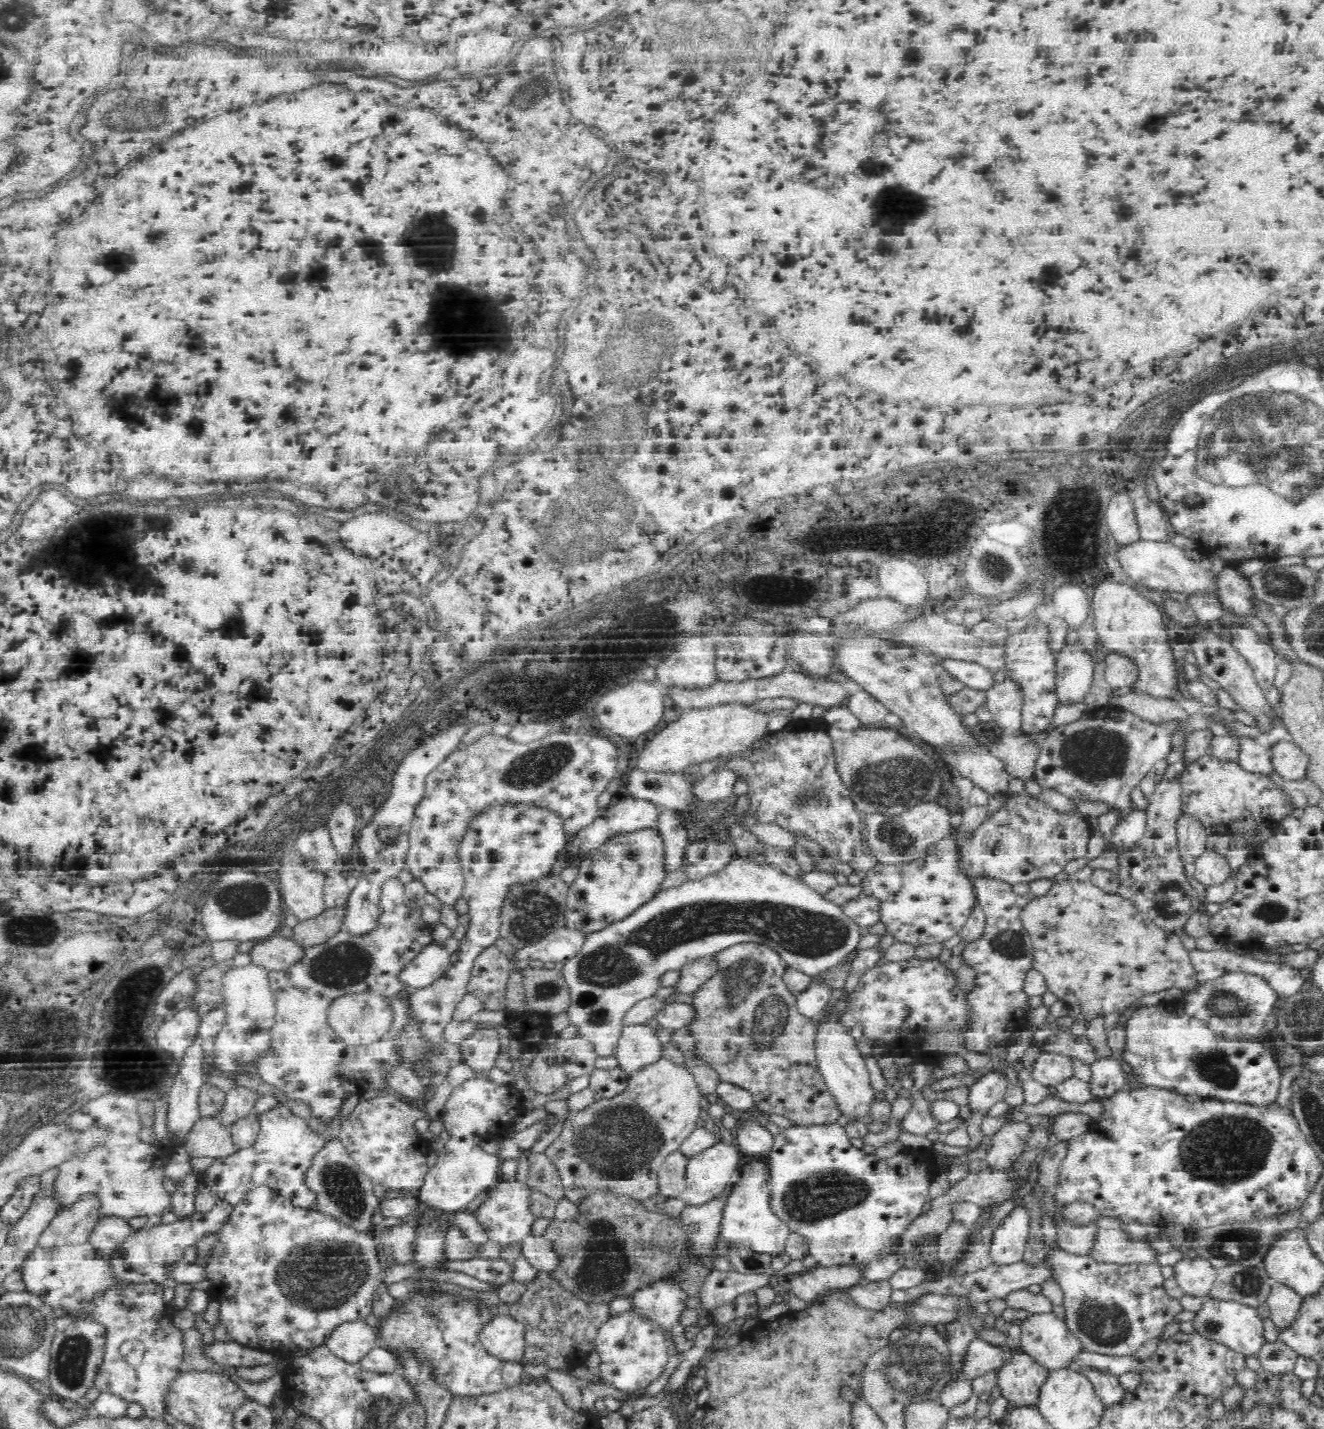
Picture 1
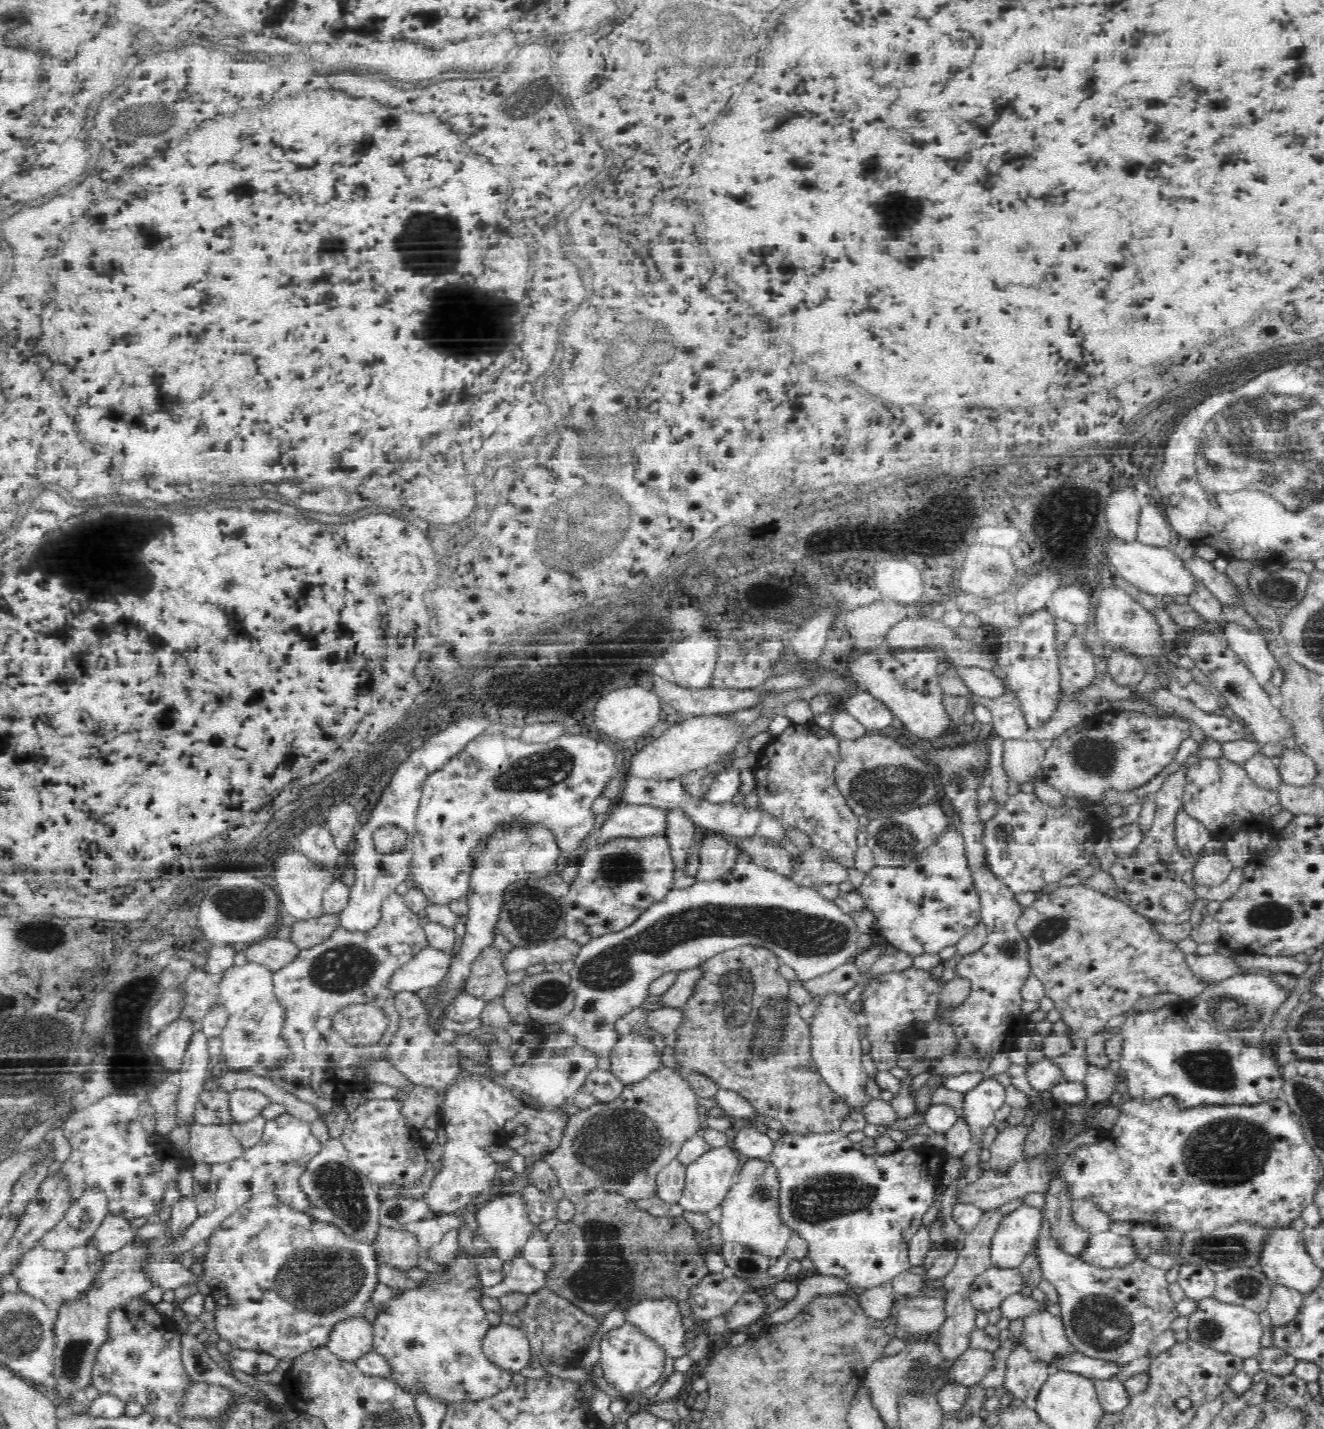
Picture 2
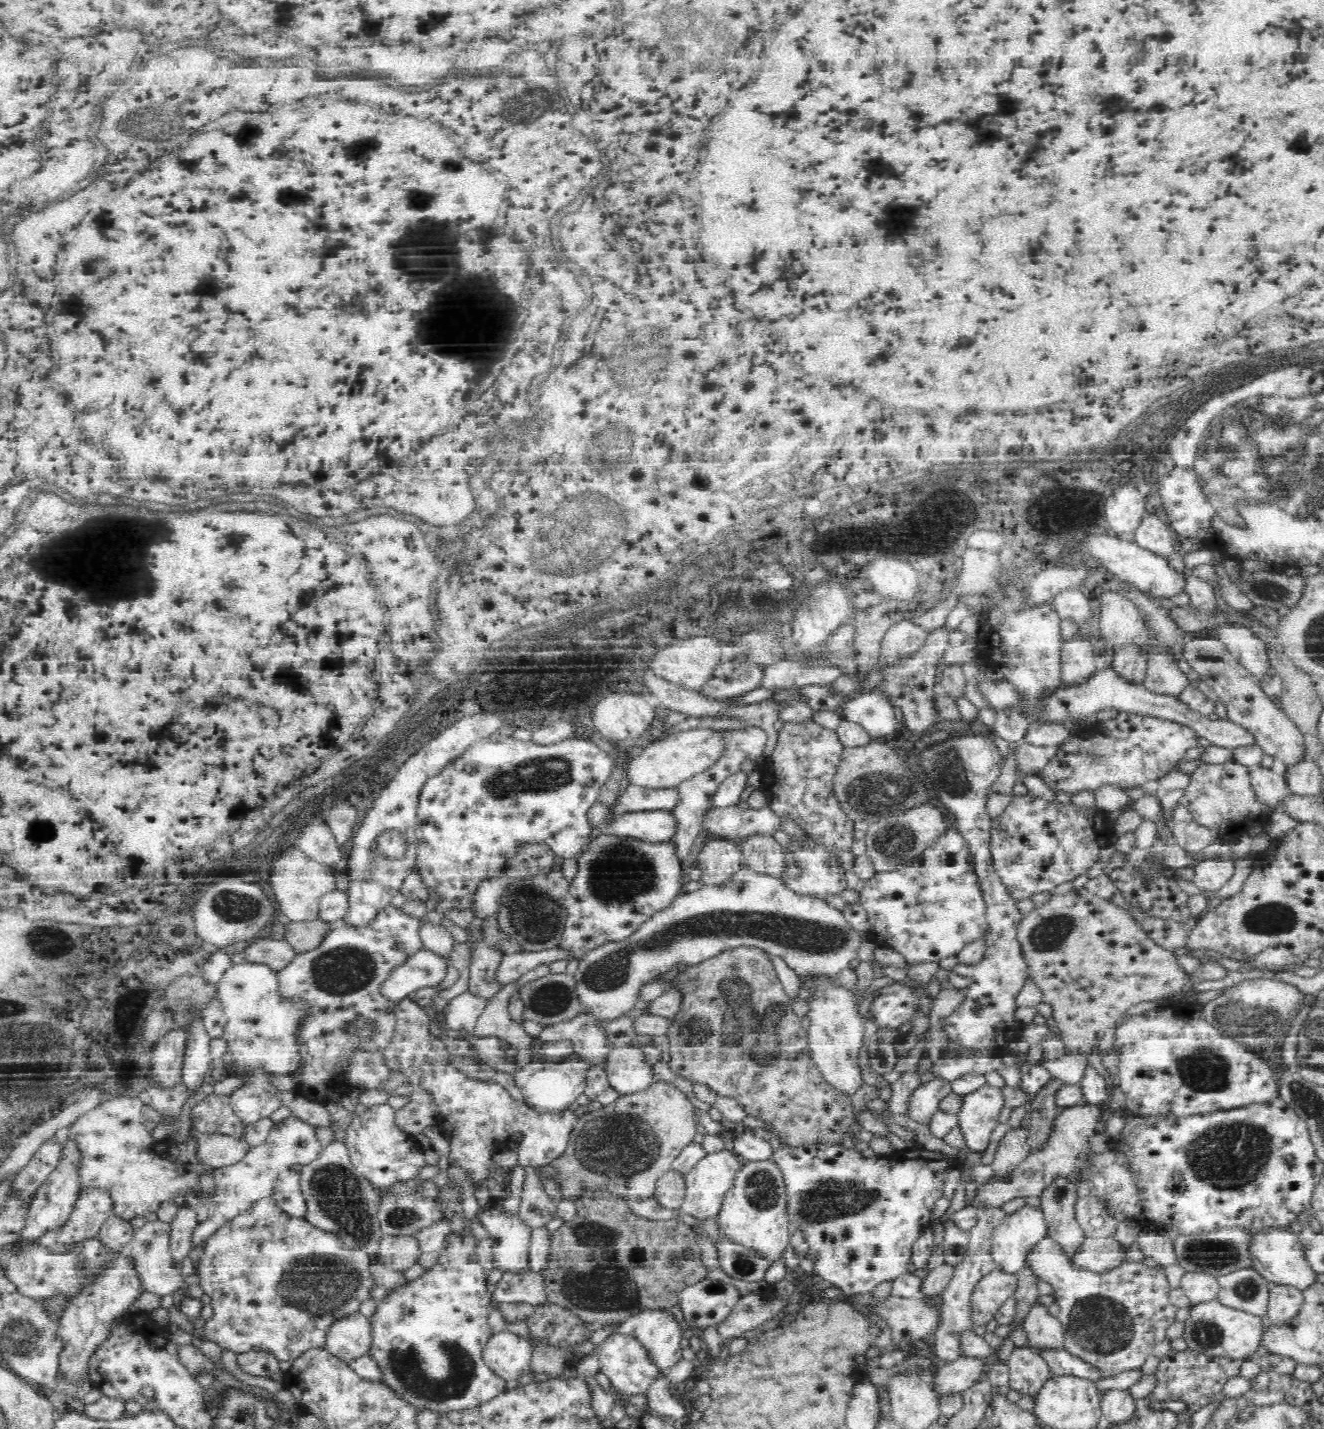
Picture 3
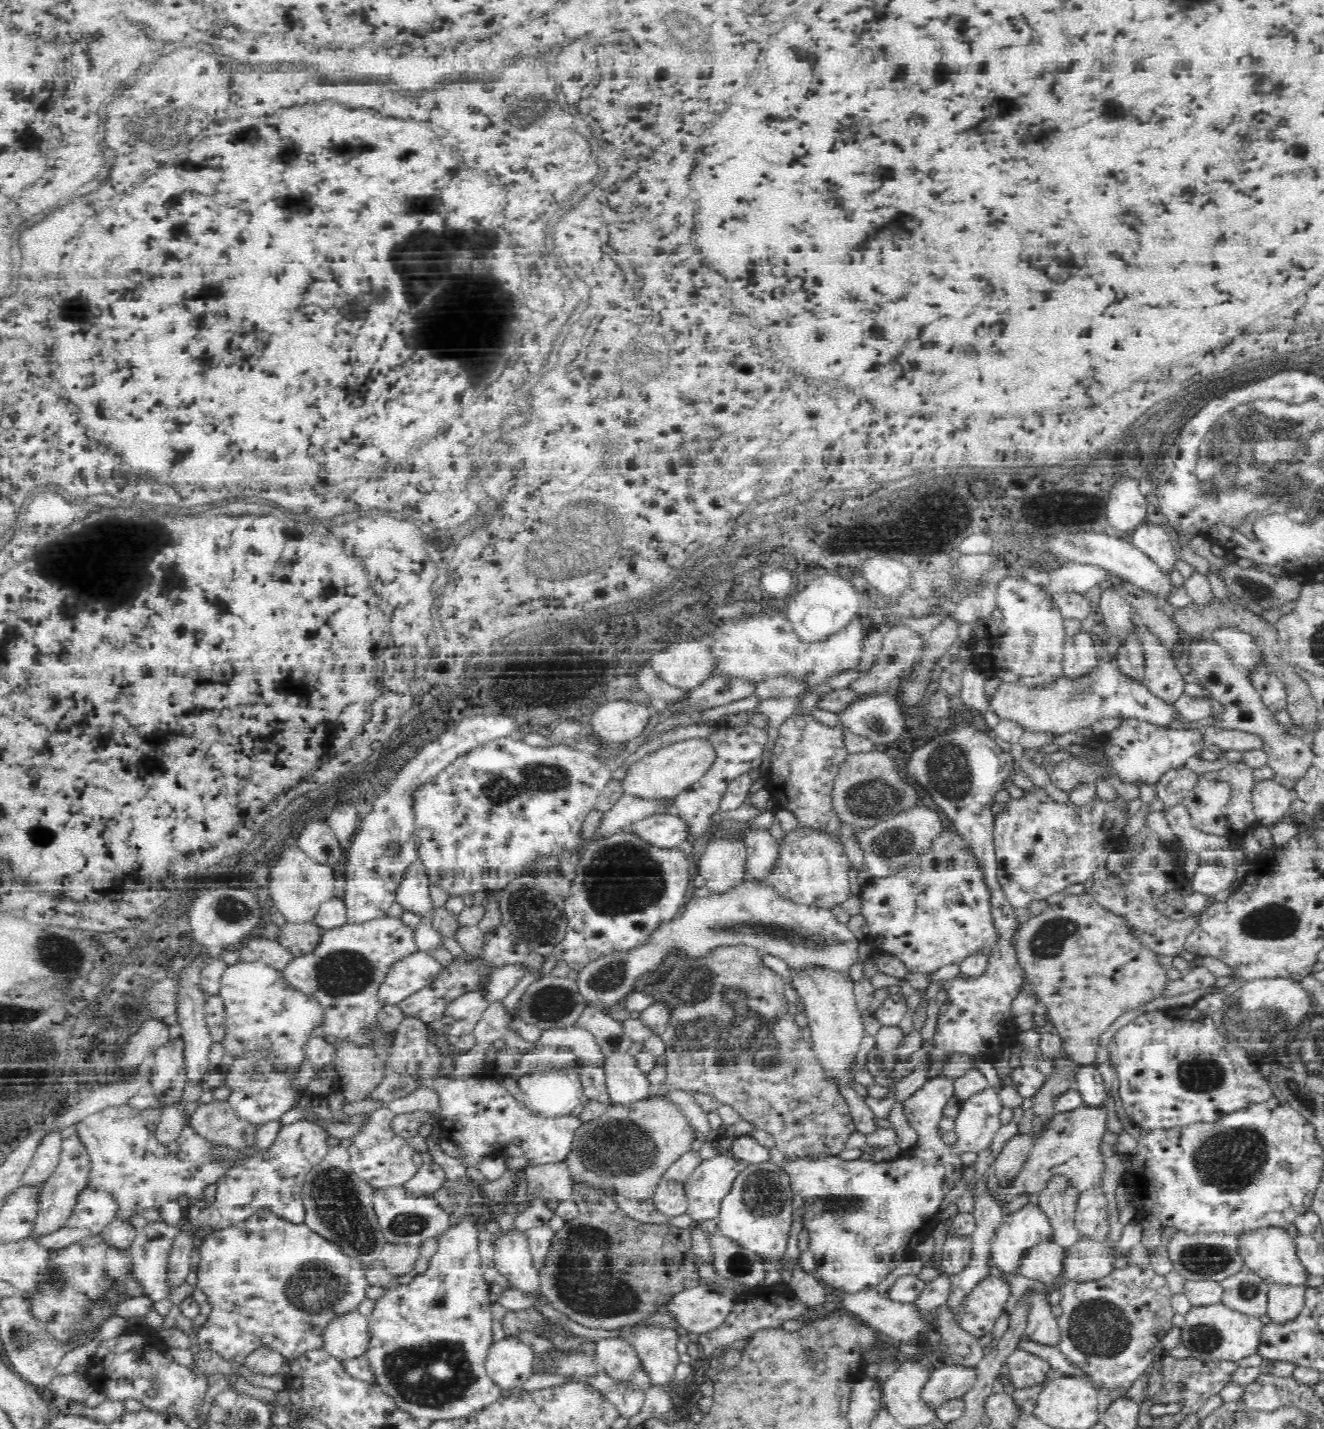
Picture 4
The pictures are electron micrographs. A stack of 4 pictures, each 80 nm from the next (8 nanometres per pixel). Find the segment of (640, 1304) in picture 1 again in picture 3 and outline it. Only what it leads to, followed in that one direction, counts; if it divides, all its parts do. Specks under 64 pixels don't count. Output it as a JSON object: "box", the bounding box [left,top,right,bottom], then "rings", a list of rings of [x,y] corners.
{"box":[613,1310,685,1378],"rings":[[[664,1310],[646,1311],[621,1322],[613,1334],[632,1337],[642,1345],[642,1351],[654,1363],[659,1378],[670,1372],[670,1368],[682,1360],[680,1342],[685,1335],[672,1316]]]}

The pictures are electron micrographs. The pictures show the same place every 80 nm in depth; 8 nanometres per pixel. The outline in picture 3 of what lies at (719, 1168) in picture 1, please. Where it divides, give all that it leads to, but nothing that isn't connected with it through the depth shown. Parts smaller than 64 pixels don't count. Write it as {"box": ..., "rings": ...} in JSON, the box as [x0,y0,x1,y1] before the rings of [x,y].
{"box":[680,1149,746,1222],"rings":[[[726,1149],[715,1154],[707,1154],[703,1160],[696,1164],[694,1170],[684,1177],[685,1199],[680,1211],[700,1222],[718,1215],[724,1195],[732,1189],[736,1174],[742,1170],[746,1163]]]}

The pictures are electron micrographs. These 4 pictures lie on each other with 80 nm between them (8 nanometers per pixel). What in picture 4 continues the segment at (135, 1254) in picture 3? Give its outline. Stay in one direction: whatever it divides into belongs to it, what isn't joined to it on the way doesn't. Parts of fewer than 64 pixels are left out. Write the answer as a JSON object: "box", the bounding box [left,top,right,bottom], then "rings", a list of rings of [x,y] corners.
{"box":[128,1221,178,1302],"rings":[[[164,1221],[148,1223],[128,1249],[134,1259],[134,1275],[153,1302],[166,1300],[167,1268],[178,1234],[176,1226]]]}

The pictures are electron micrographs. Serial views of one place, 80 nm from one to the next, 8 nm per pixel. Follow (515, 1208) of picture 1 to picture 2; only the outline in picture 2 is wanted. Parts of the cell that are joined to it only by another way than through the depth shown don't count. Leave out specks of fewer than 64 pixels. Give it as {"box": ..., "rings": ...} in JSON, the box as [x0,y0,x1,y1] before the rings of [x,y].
{"box":[475,1193,536,1262],"rings":[[[519,1193],[495,1194],[492,1200],[484,1203],[480,1210],[475,1212],[475,1219],[479,1225],[480,1237],[488,1242],[487,1245],[490,1248],[494,1249],[494,1254],[500,1258],[500,1262],[512,1262],[518,1256],[524,1256],[526,1242],[530,1240],[536,1227],[528,1221]]]}

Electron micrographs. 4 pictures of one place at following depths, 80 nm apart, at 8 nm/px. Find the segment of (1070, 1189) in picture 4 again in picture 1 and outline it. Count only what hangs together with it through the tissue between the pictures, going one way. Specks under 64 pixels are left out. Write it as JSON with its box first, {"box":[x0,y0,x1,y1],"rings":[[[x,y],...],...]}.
{"box":[1051,1188,1098,1255],"rings":[[[1052,1188],[1051,1190],[1053,1191],[1052,1193],[1052,1196],[1054,1198],[1054,1201],[1055,1201],[1055,1204],[1054,1206],[1056,1206],[1056,1214],[1054,1214],[1054,1224],[1056,1226],[1056,1230],[1057,1230],[1057,1233],[1058,1233],[1058,1247],[1061,1249],[1061,1250],[1064,1250],[1065,1252],[1068,1252],[1068,1253],[1072,1253],[1072,1254],[1077,1254],[1077,1255],[1088,1255],[1088,1253],[1090,1253],[1090,1250],[1092,1249],[1092,1246],[1093,1246],[1093,1243],[1094,1243],[1094,1236],[1095,1236],[1095,1232],[1096,1230],[1098,1230],[1098,1228],[1096,1227],[1090,1227],[1090,1226],[1080,1226],[1080,1225],[1076,1225],[1074,1222],[1068,1220],[1066,1217],[1065,1217],[1065,1208],[1067,1207],[1066,1204],[1062,1204],[1061,1202],[1058,1202],[1057,1200],[1055,1200],[1055,1198],[1057,1196],[1055,1196],[1055,1190],[1057,1189],[1056,1188]]]}

